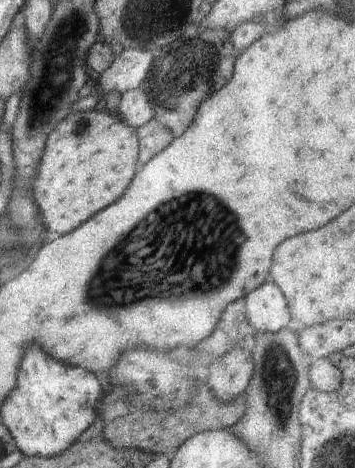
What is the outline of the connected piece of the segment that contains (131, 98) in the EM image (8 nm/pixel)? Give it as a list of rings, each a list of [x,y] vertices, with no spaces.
[[[142,87],[124,91],[116,113],[129,127],[136,129],[155,118],[146,90]]]

